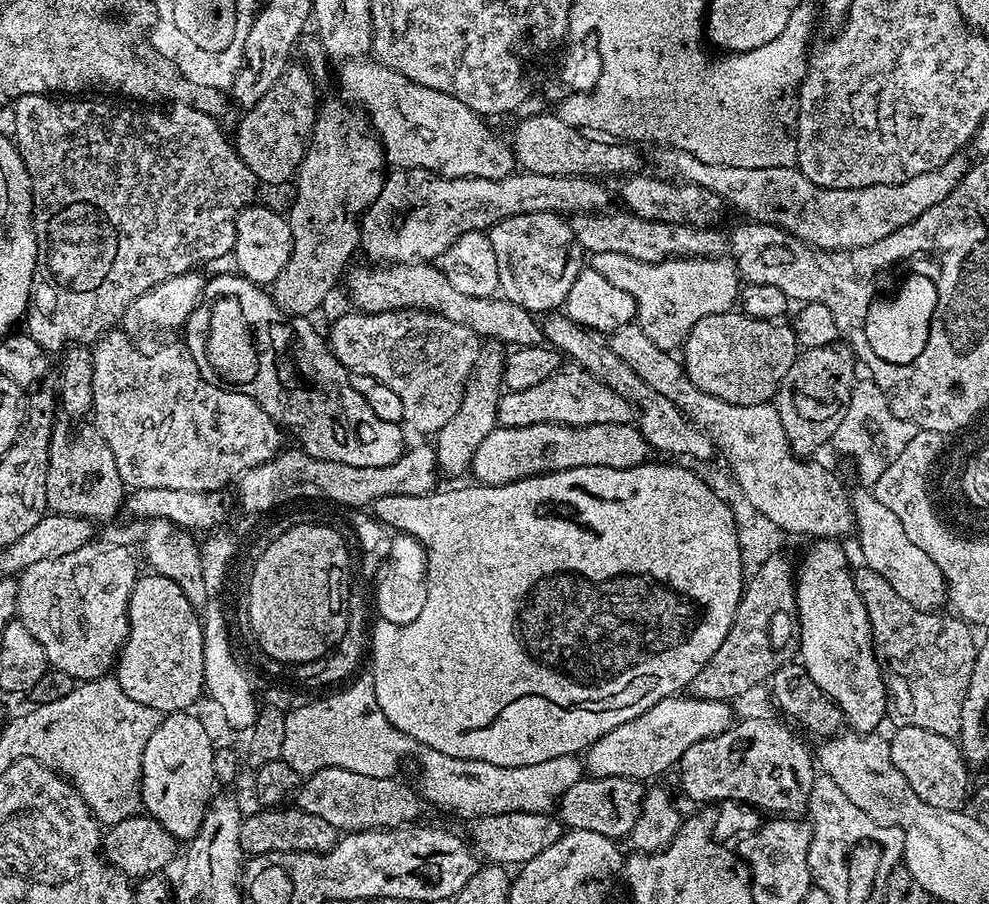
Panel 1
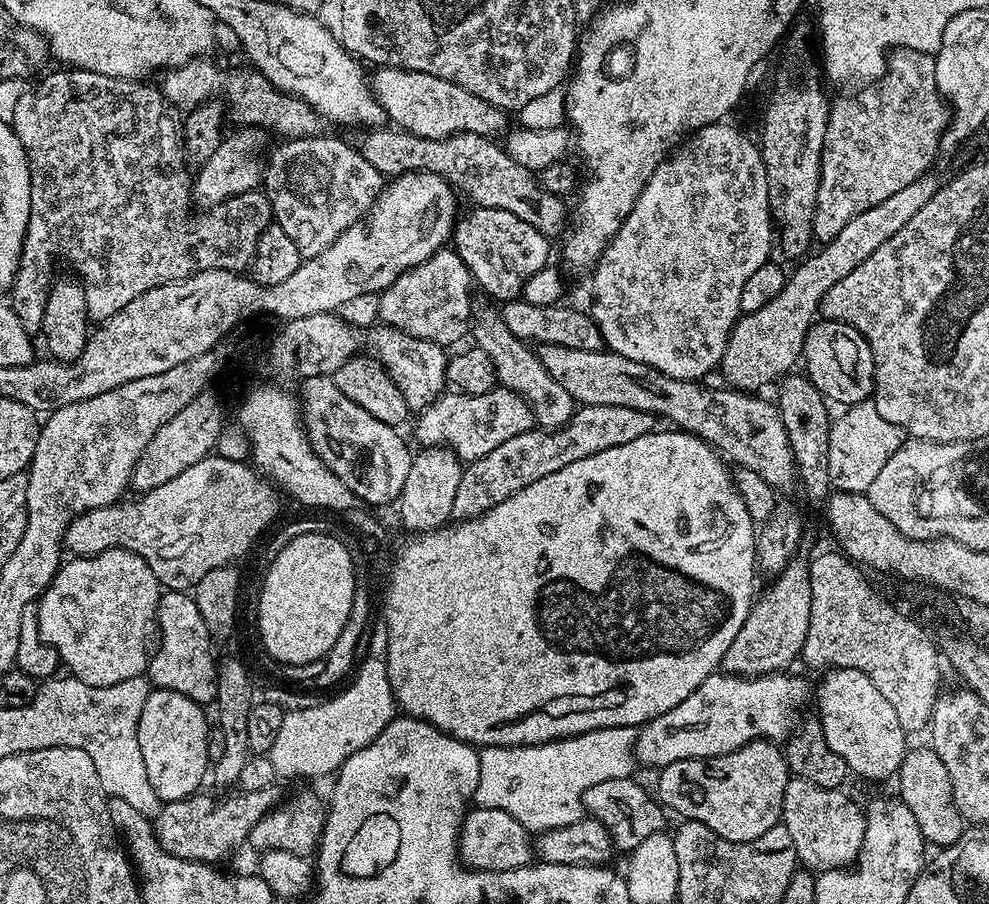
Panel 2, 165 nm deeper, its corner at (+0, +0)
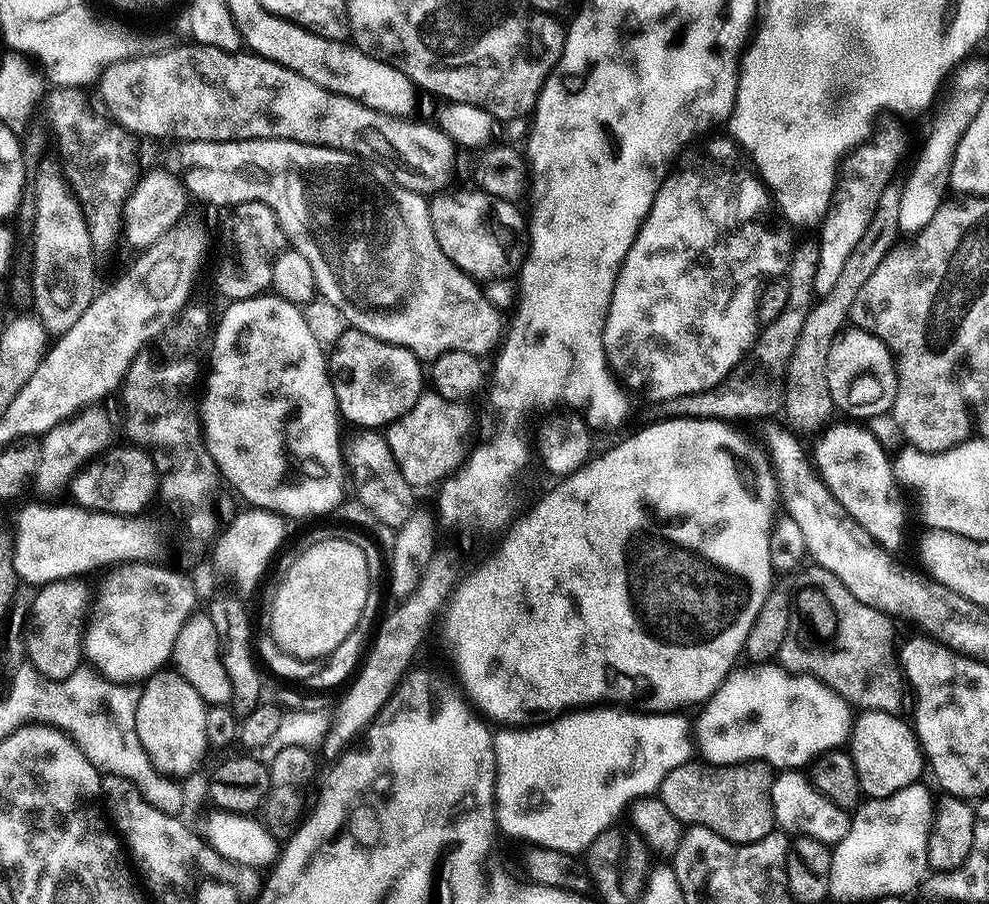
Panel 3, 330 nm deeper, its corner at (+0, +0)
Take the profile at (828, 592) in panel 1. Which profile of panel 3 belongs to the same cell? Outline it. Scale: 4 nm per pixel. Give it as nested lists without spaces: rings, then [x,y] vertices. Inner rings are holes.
[[[861,711],[853,719],[850,737],[850,755],[854,770],[858,770],[858,782],[865,797],[881,800],[917,783],[925,775],[926,761],[913,729],[890,712]]]

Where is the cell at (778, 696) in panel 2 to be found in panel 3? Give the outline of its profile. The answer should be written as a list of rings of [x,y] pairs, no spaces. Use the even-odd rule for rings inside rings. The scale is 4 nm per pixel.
[[[776,662],[753,668],[740,666],[729,672],[714,695],[704,701],[699,712],[700,717],[694,720],[694,744],[709,765],[762,760],[776,770],[804,770],[829,752],[843,749],[849,743],[854,719],[852,705],[836,695],[828,685],[821,684],[815,676],[788,672]]]

